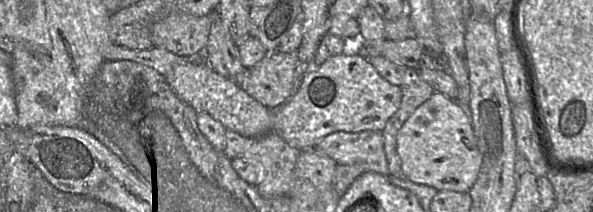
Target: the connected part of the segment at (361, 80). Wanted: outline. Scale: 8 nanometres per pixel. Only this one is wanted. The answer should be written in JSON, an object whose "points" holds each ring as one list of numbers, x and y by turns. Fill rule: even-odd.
{"points":[[344,52,318,66,312,65,291,98,275,108,264,106,235,80,220,75,202,62,176,65,165,78,180,100,198,113,208,113,227,130,245,137,275,132,299,150,311,149,318,140,338,131,382,131,402,100,401,87,385,80,368,57]]}

